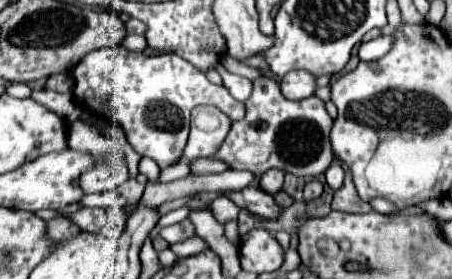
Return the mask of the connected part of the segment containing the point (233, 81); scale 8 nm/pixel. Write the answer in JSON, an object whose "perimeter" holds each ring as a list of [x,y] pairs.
{"perimeter":[[[221,66],[221,70],[217,70],[217,72],[221,74],[223,86],[229,90],[229,94],[231,94],[233,98],[237,98],[239,102],[245,102],[245,100],[249,98],[249,94],[251,94],[251,80],[247,80],[247,78],[243,78],[243,76],[237,76],[237,74],[231,74],[231,72],[227,72],[223,66]]]}

